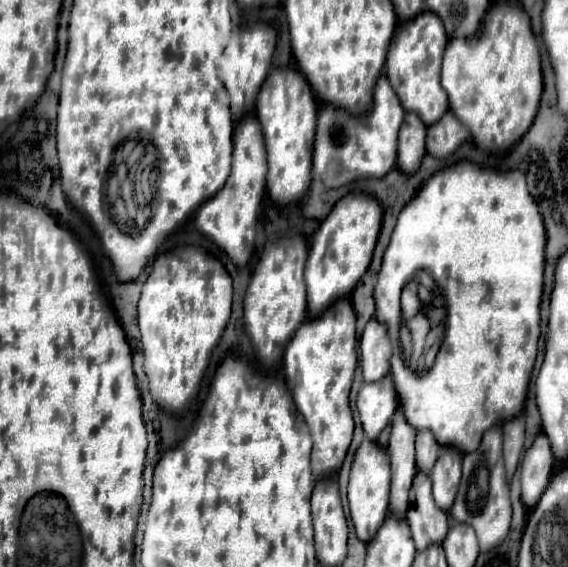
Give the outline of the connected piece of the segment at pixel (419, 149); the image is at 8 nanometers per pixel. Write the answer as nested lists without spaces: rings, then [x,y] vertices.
[[[408,112],[398,136],[398,162],[396,162],[406,174],[418,170],[420,160],[426,154],[424,138],[426,138],[426,124],[418,118],[418,114]]]

